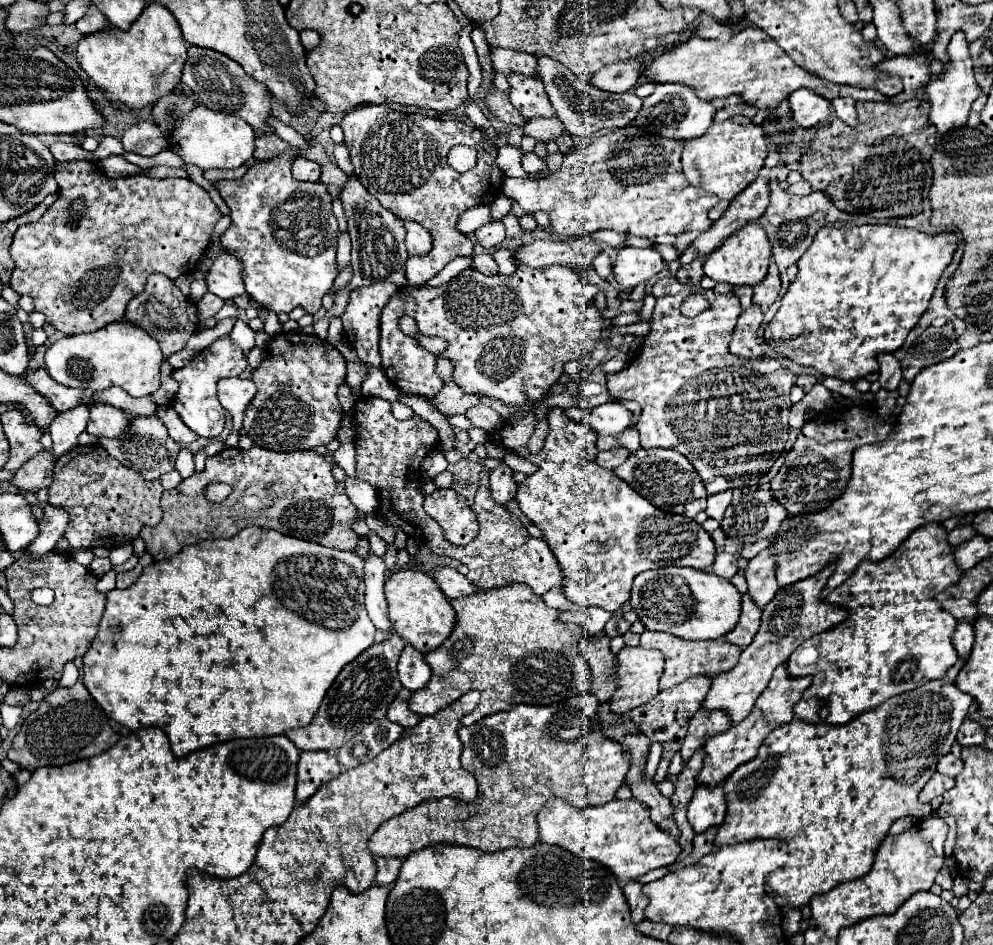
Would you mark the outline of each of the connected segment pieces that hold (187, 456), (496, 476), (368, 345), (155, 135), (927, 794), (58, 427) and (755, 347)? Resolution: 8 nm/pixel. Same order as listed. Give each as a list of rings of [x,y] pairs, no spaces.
[[[180,450],[178,458],[176,458],[176,470],[180,472],[182,478],[188,478],[194,474],[194,454],[190,450]]]
[[[502,462],[490,474],[490,494],[498,504],[506,506],[506,502],[516,496],[516,490],[518,484],[512,480],[512,470]]]
[[[376,282],[370,286],[362,286],[350,292],[350,300],[348,306],[342,314],[342,322],[344,322],[344,334],[346,338],[354,344],[358,356],[362,362],[370,364],[370,366],[380,366],[380,354],[378,354],[378,338],[380,338],[380,314],[384,310],[384,306],[388,304],[390,296],[398,290],[396,284],[390,282]]]
[[[138,122],[136,126],[130,126],[122,136],[122,144],[126,152],[134,152],[140,156],[156,156],[166,148],[160,128],[152,122]]]
[[[934,774],[926,786],[922,788],[920,792],[920,802],[932,802],[932,798],[936,796],[942,796],[946,790],[950,790],[954,786],[954,778],[948,778],[948,776],[942,776],[942,774]]]
[[[68,410],[56,416],[50,424],[50,436],[52,436],[52,452],[56,458],[60,458],[64,452],[74,448],[78,444],[78,436],[86,430],[88,422],[88,410]]]
[[[750,304],[738,318],[734,334],[732,334],[732,342],[730,342],[730,352],[742,358],[756,358],[762,356],[764,350],[758,344],[756,332],[758,326],[762,324],[762,308],[758,304]]]

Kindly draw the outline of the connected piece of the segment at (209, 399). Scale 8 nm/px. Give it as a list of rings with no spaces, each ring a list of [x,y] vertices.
[[[228,336],[218,338],[210,348],[202,350],[188,366],[174,370],[174,380],[180,384],[178,392],[170,400],[170,406],[178,412],[182,422],[202,438],[218,438],[224,430],[226,410],[220,406],[216,396],[216,382],[228,376],[240,376],[248,367],[247,358],[238,344],[234,344]]]

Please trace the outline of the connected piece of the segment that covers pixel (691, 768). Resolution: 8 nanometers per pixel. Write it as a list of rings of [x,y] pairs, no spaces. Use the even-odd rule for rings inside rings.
[[[702,746],[692,754],[692,760],[688,760],[688,764],[682,768],[682,772],[676,776],[674,780],[674,794],[672,794],[672,804],[676,808],[684,808],[690,804],[690,798],[692,798],[692,792],[696,788],[696,776],[702,768],[702,760],[704,760],[704,750]]]

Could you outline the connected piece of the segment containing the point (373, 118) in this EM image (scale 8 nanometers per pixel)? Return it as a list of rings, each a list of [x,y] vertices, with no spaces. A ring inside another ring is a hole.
[[[380,104],[362,106],[362,108],[348,112],[344,116],[344,120],[340,122],[340,128],[344,130],[344,136],[346,136],[344,142],[350,150],[354,174],[364,184],[364,188],[372,196],[376,196],[380,200],[380,204],[384,208],[388,208],[392,214],[396,214],[398,218],[414,220],[414,222],[422,224],[432,234],[432,252],[428,252],[428,256],[408,256],[408,260],[406,260],[406,284],[408,286],[424,286],[452,258],[472,256],[472,240],[456,228],[456,222],[466,210],[470,210],[478,204],[490,204],[492,192],[494,192],[494,200],[496,200],[502,194],[500,188],[502,188],[502,180],[504,180],[504,172],[496,164],[498,148],[488,144],[486,134],[480,128],[468,126],[462,120],[430,118],[422,112],[404,114],[404,112],[398,112],[390,106],[380,106]],[[456,144],[478,148],[478,164],[472,170],[468,170],[466,174],[458,174],[446,162],[448,150]]]

